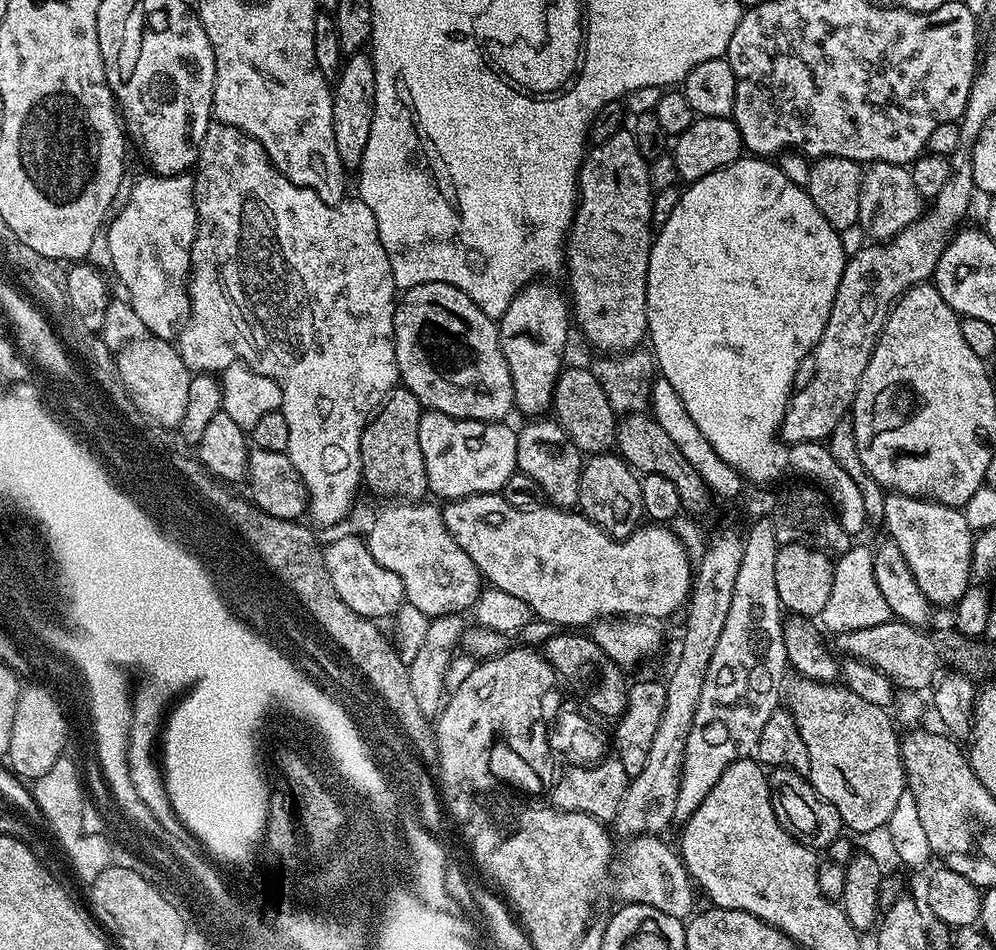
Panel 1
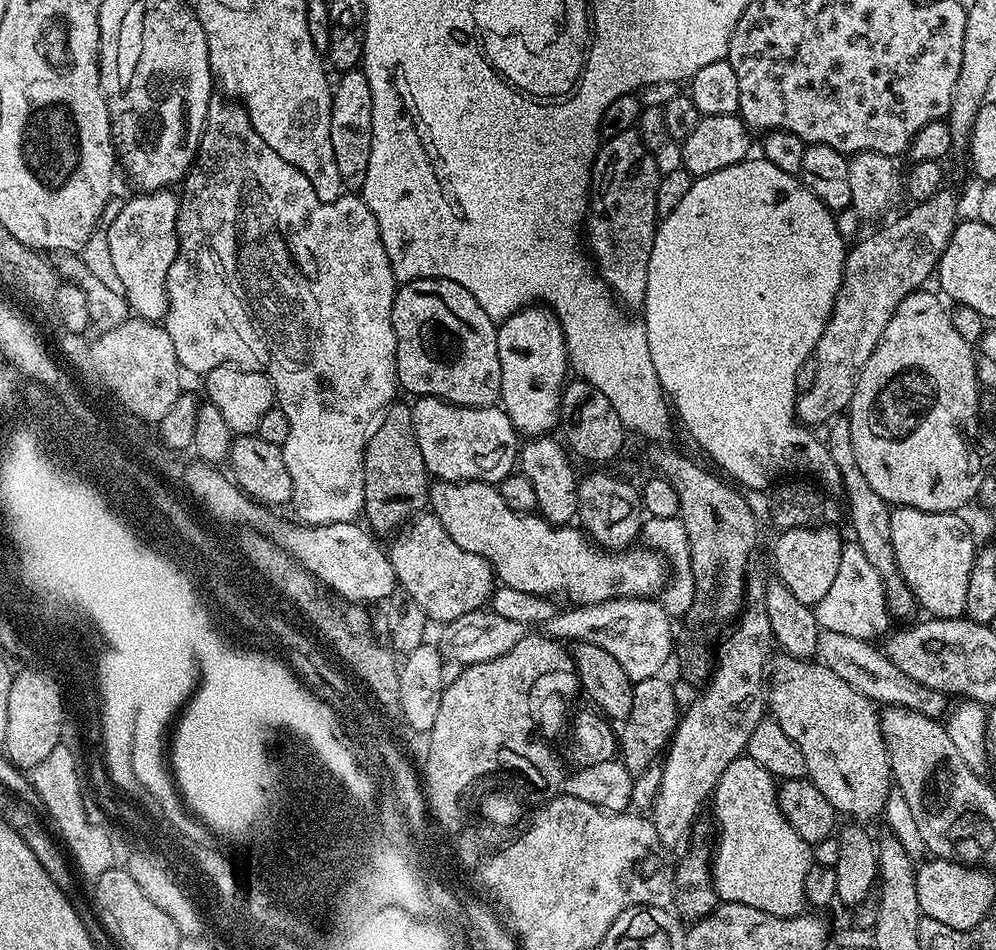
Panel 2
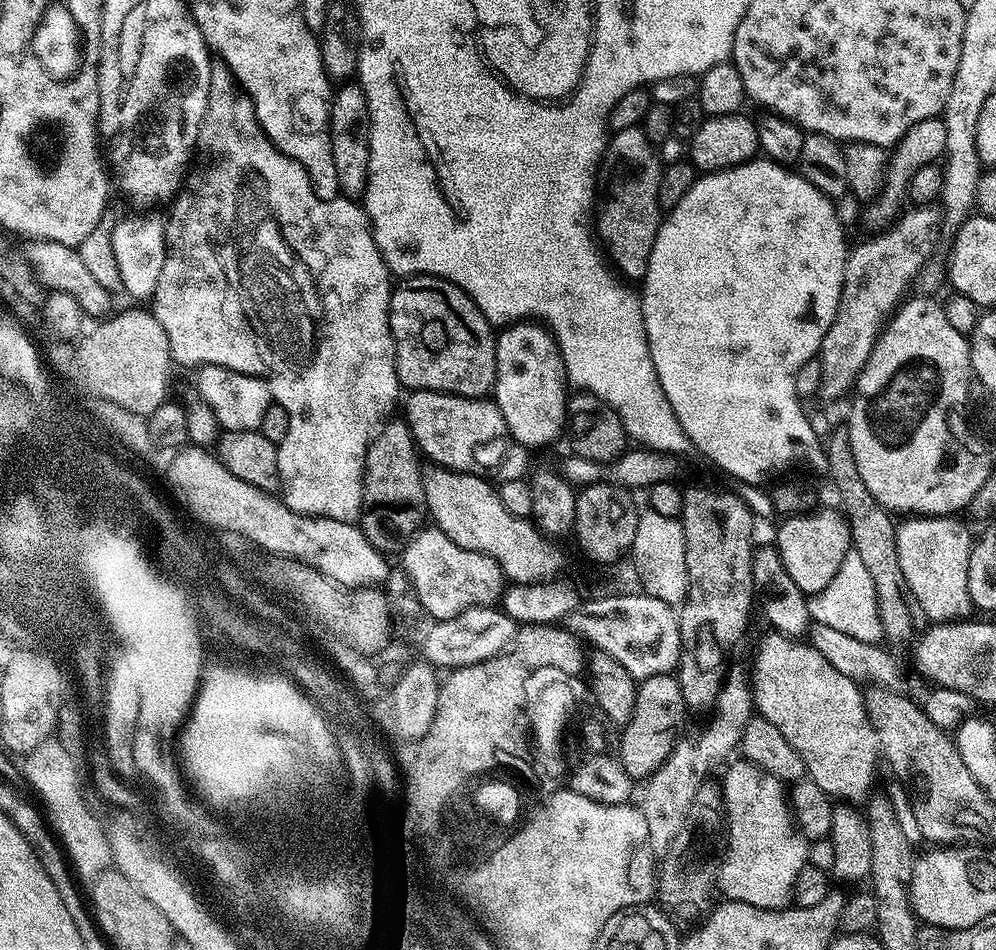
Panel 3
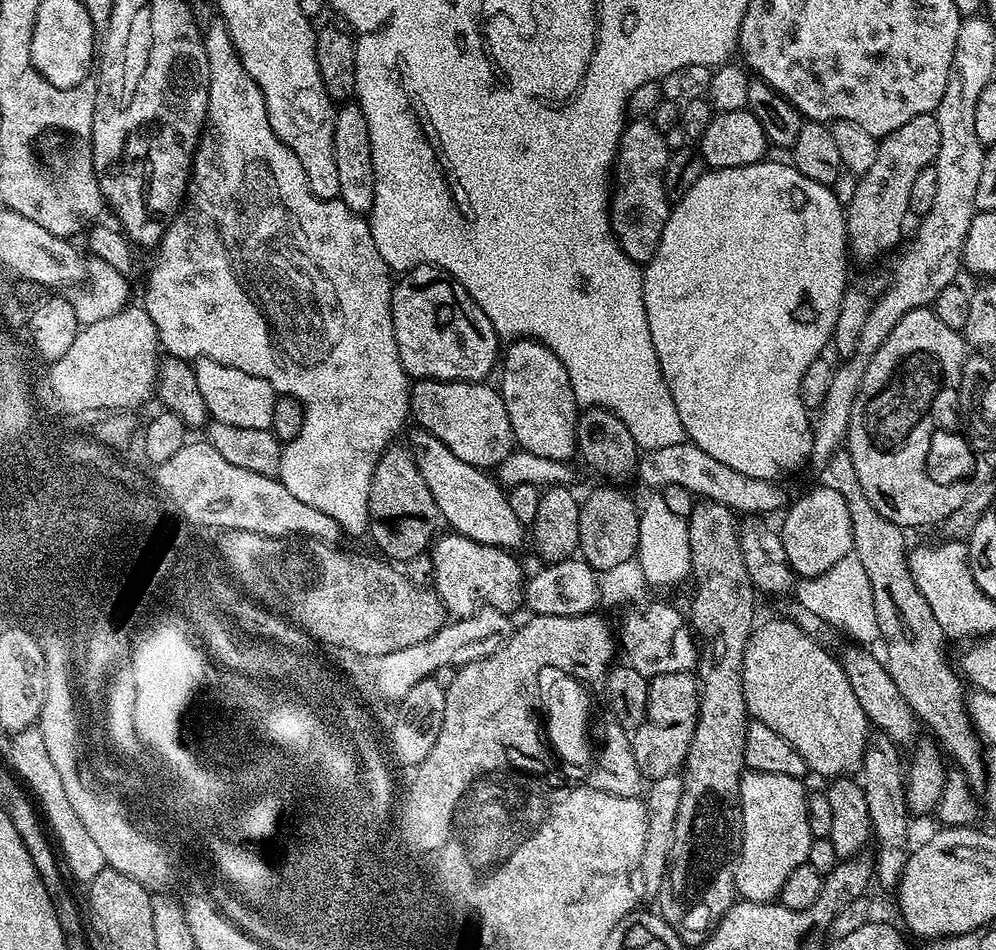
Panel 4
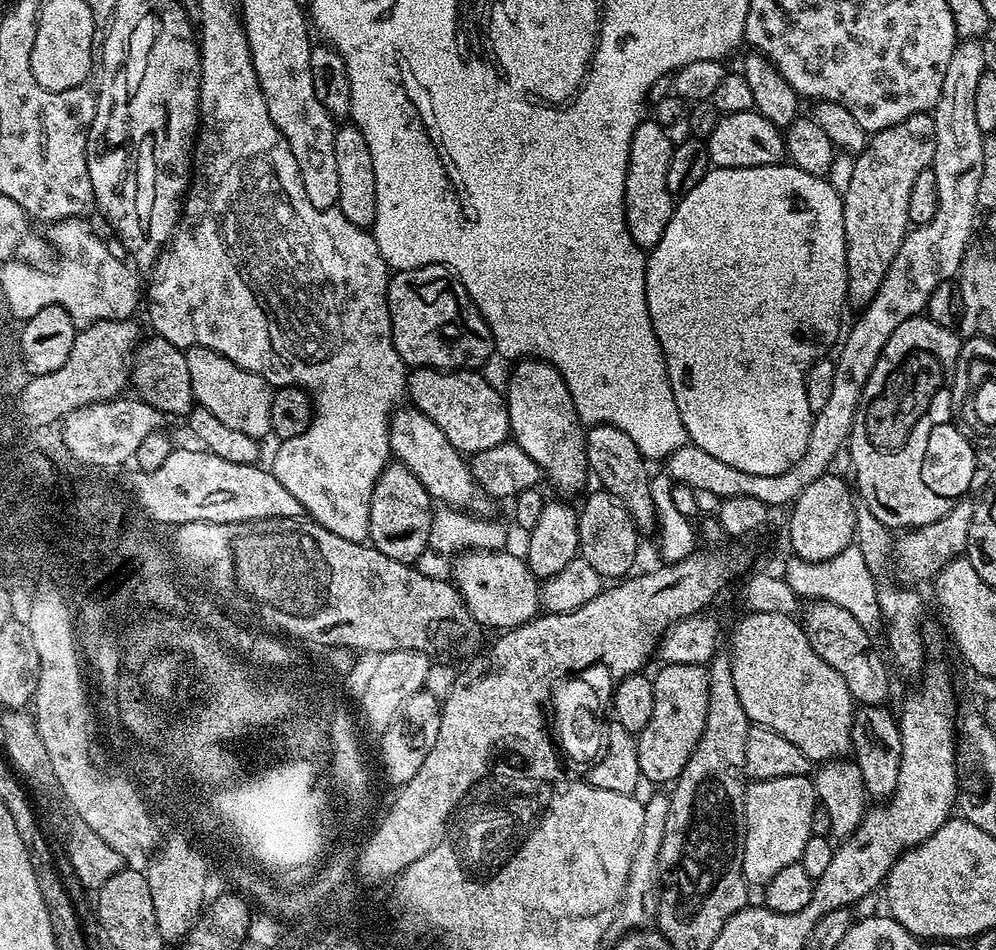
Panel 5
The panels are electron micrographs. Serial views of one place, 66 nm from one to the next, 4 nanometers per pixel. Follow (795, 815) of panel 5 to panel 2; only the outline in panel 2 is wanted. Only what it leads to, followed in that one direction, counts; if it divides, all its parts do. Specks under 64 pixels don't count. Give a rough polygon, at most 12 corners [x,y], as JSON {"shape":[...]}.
{"shape":[[746,754],[710,800],[712,885],[775,916],[806,908],[812,848]]}

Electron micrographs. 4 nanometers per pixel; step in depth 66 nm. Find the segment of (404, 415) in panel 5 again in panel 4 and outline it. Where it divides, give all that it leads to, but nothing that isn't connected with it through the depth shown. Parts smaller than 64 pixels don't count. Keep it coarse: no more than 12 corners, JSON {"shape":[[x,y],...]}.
{"shape":[[434,434],[410,447],[455,535],[515,549],[525,525],[487,471]]}

